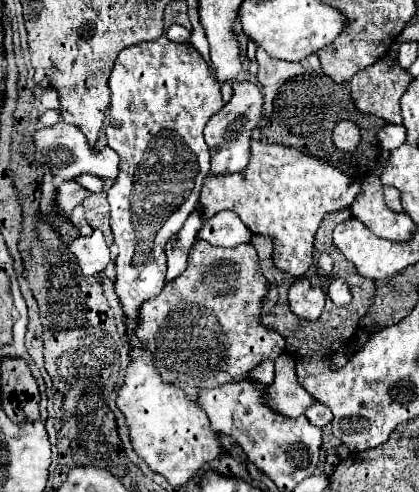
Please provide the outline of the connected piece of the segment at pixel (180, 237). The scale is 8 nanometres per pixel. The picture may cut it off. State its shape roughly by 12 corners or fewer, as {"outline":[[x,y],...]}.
{"outline":[[197,210],[165,246],[167,282],[185,272],[203,216]]}

